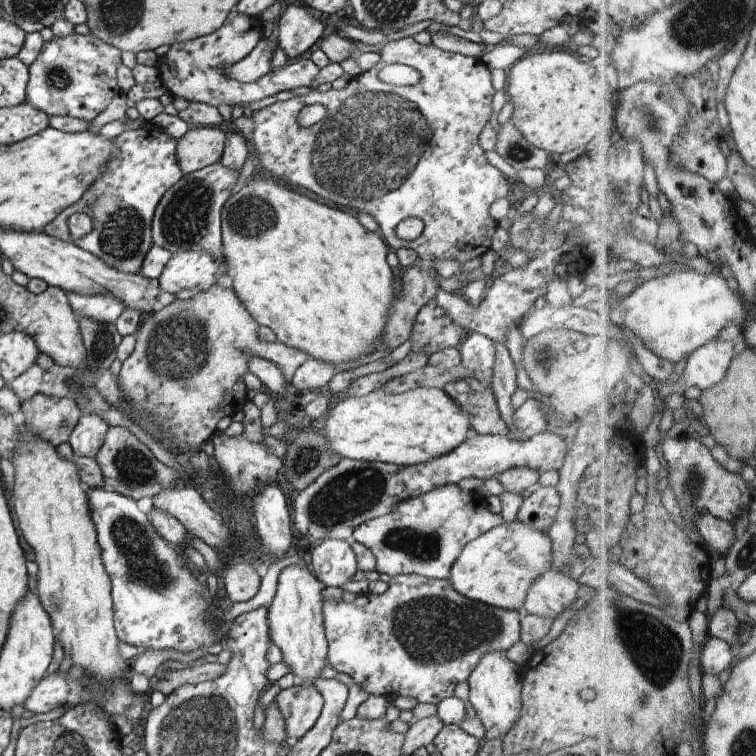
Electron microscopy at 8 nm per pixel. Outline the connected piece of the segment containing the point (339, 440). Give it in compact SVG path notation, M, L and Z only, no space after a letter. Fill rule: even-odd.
M416 388L400 394L392 394L386 390L373 390L362 396L339 396L315 427L328 440L331 451L343 458L392 463L407 467L426 464L444 456L460 446L471 434L470 416L440 388Z

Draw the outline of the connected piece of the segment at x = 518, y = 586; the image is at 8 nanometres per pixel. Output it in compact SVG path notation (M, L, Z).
M520 520L503 522L481 533L476 540L468 542L450 569L452 588L470 600L521 612L530 586L552 567L554 556L552 540Z

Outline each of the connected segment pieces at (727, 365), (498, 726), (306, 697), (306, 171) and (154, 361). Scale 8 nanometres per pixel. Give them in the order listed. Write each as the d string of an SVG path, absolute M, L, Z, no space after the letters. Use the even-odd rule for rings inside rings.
M717 339L692 353L682 376L686 386L698 386L703 392L720 384L728 376L739 355L737 341Z
M488 652L480 658L468 677L469 702L485 726L485 739L503 738L516 724L522 710L522 671L507 657L506 652Z
M304 684L282 689L275 701L285 720L286 734L292 742L302 738L316 724L325 704L325 698L314 685Z
M404 37L399 40L385 42L380 56L381 59L377 64L378 66L385 67L388 66L388 64L408 64L408 66L412 66L420 72L420 81L416 82L415 85L388 85L388 82L382 82L378 76L374 76L372 69L370 69L358 75L358 80L360 80L362 88L364 88L364 90L370 90L370 94L356 94L354 98L346 100L346 98L344 98L344 90L331 89L326 92L320 92L318 89L312 89L309 94L304 96L295 96L286 101L276 101L257 111L253 111L250 143L252 142L252 144L254 144L255 154L258 154L258 160L260 160L258 171L274 179L278 178L277 180L282 180L281 182L286 182L288 186L310 190L310 192L314 192L316 196L320 196L320 198L324 198L324 200L330 200L330 202L334 202L334 204L338 204L338 206L342 206L342 208L354 208L354 210L360 210L360 212L370 214L379 224L380 235L390 249L392 251L396 251L398 248L410 248L415 250L419 256L419 263L428 263L430 260L442 259L460 260L458 256L464 256L464 262L466 262L474 258L474 256L481 257L487 249L491 248L495 230L498 228L497 221L490 215L488 209L492 202L496 202L496 200L500 198L506 198L510 189L515 188L508 177L487 161L486 154L484 154L479 140L480 132L482 132L482 128L489 122L492 114L492 97L496 92L490 79L490 70L488 70L486 64L484 64L479 57L468 57L460 53L444 51L434 44L421 45L416 42L413 37ZM308 104L322 104L322 106L326 106L328 111L321 121L309 128L305 128L299 125L297 118L300 110L302 110L304 106L308 106ZM344 104L346 104L346 140L342 142L342 132L344 132L344 124L342 124L342 122L344 122L344 120L342 120L342 116L344 116ZM408 217L420 218L425 224L421 236L409 242L400 239L394 231L396 230L396 226L400 224L400 221Z
M212 285L207 291L195 291L194 296L192 298L188 298L186 300L178 299L172 304L168 304L167 306L159 306L154 309L152 313L145 314L141 321L141 325L138 327L138 330L135 332L136 336L136 344L134 347L134 352L130 354L130 358L125 360L122 363L122 367L120 370L118 377L118 386L120 386L120 390L122 390L122 395L125 395L127 402L130 404L128 408L132 408L132 412L130 414L138 414L138 416L142 416L142 418L146 418L146 416L150 416L152 414L152 420L156 422L156 424L160 424L160 428L163 430L164 435L164 448L169 452L174 453L187 453L187 452L198 452L201 450L200 446L202 443L207 442L212 438L212 435L216 433L217 424L220 422L220 419L224 416L232 417L237 411L242 410L243 406L247 399L247 389L244 385L244 375L249 372L248 370L248 358L250 356L260 356L260 358L264 358L264 360L268 360L268 362L272 362L282 370L282 374L284 374L284 378L288 382L292 380L294 374L296 374L296 370L304 364L308 359L310 359L310 354L306 354L304 350L296 350L296 348L292 348L290 346L286 346L286 344L282 344L282 342L274 341L274 342L262 342L258 338L258 322L250 316L250 313L234 292L233 288L226 288L221 285ZM168 446L174 446L174 450L170 450Z

